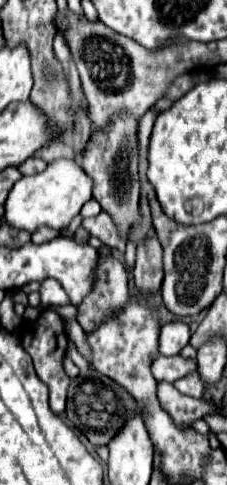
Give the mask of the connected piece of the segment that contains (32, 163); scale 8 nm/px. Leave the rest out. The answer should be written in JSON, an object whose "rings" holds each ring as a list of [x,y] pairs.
{"rings":[[[31,156],[31,158],[27,158],[23,164],[19,164],[19,170],[21,170],[23,176],[31,176],[31,174],[37,174],[37,172],[45,170],[45,166],[47,166],[45,160]]]}

